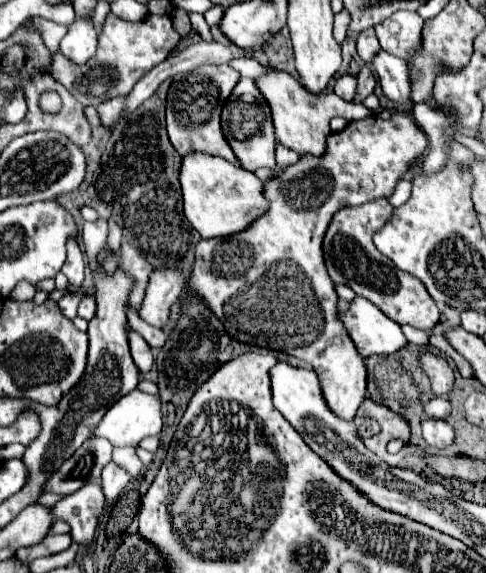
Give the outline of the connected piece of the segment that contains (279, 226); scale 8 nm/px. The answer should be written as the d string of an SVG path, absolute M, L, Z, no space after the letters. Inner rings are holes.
M398 114L398 116L392 116L390 120L382 120L380 116L370 116L370 118L364 118L364 120L356 120L356 122L350 122L344 130L340 132L332 132L328 136L328 150L324 152L324 158L300 158L296 164L288 166L288 168L276 168L274 170L274 176L268 178L264 182L264 198L268 198L268 210L258 218L258 222L252 222L252 226L248 230L242 230L240 234L232 234L228 238L210 238L210 240L200 240L198 246L196 246L196 264L194 264L194 270L192 270L192 288L196 290L198 296L202 296L208 304L208 308L222 320L224 328L234 336L238 338L240 342L248 342L248 344L254 344L254 346L264 346L264 348L274 348L274 350L284 350L286 354L292 354L296 358L302 358L306 360L318 374L320 378L320 386L322 386L322 394L324 394L324 400L328 402L328 408L332 412L336 412L338 418L344 418L344 420L352 420L358 406L362 404L362 400L368 396L366 392L366 366L364 366L364 358L356 352L348 332L344 330L342 322L338 320L338 310L336 310L336 302L338 302L338 296L334 292L334 282L330 280L328 272L326 272L326 264L324 264L324 256L322 256L322 238L324 238L324 232L330 224L330 218L334 212L338 212L340 208L344 206L360 206L364 202L372 202L372 200L378 200L378 198L390 198L396 184L408 174L408 170L412 168L412 162L424 154L428 146L428 138L426 134L420 130L420 126L410 118L410 116L404 116L404 114Z

